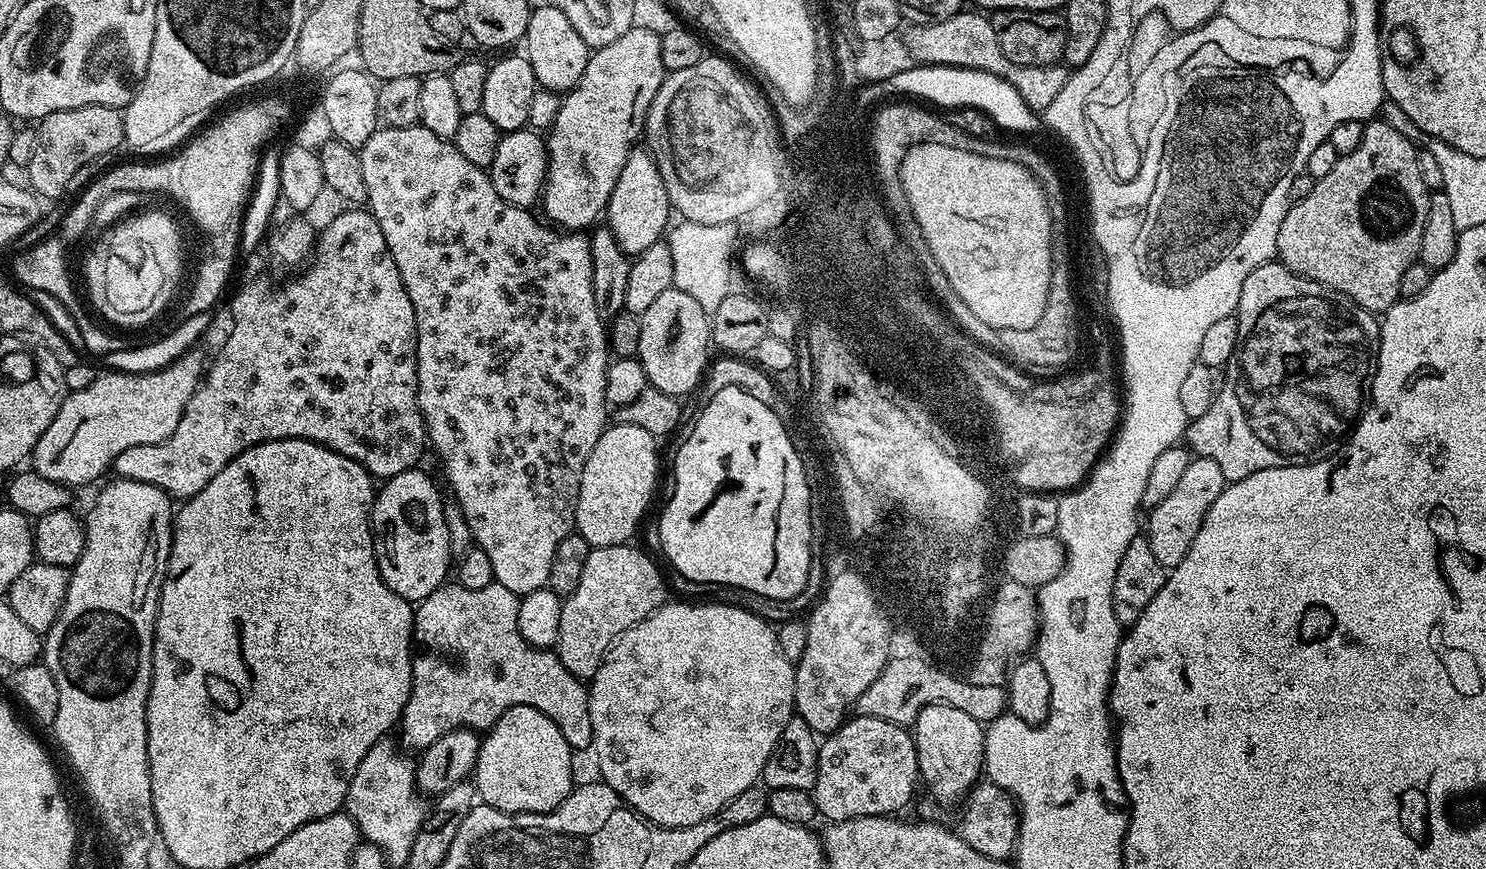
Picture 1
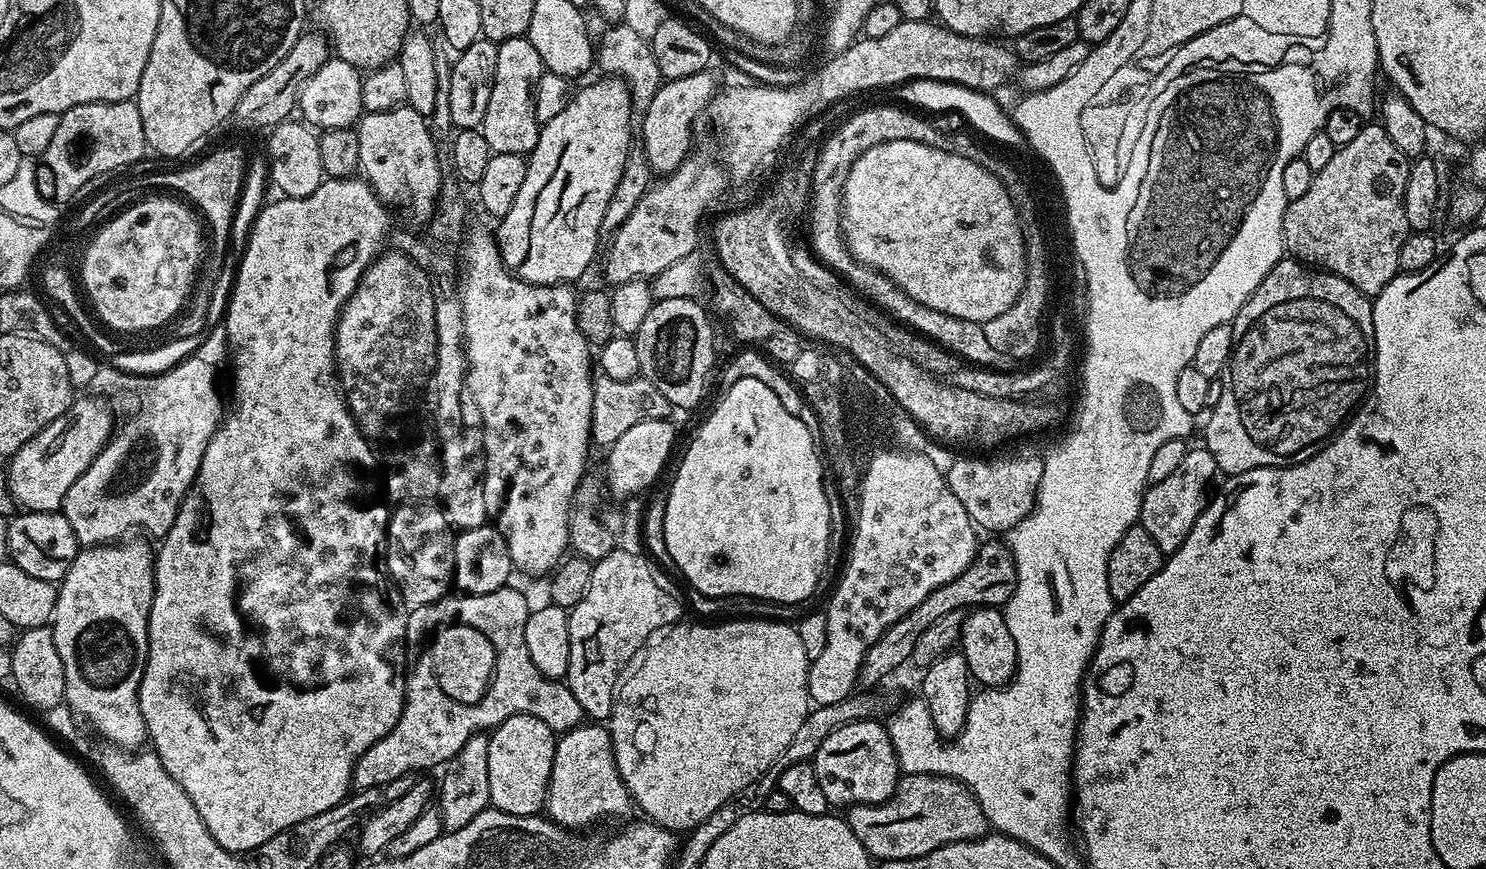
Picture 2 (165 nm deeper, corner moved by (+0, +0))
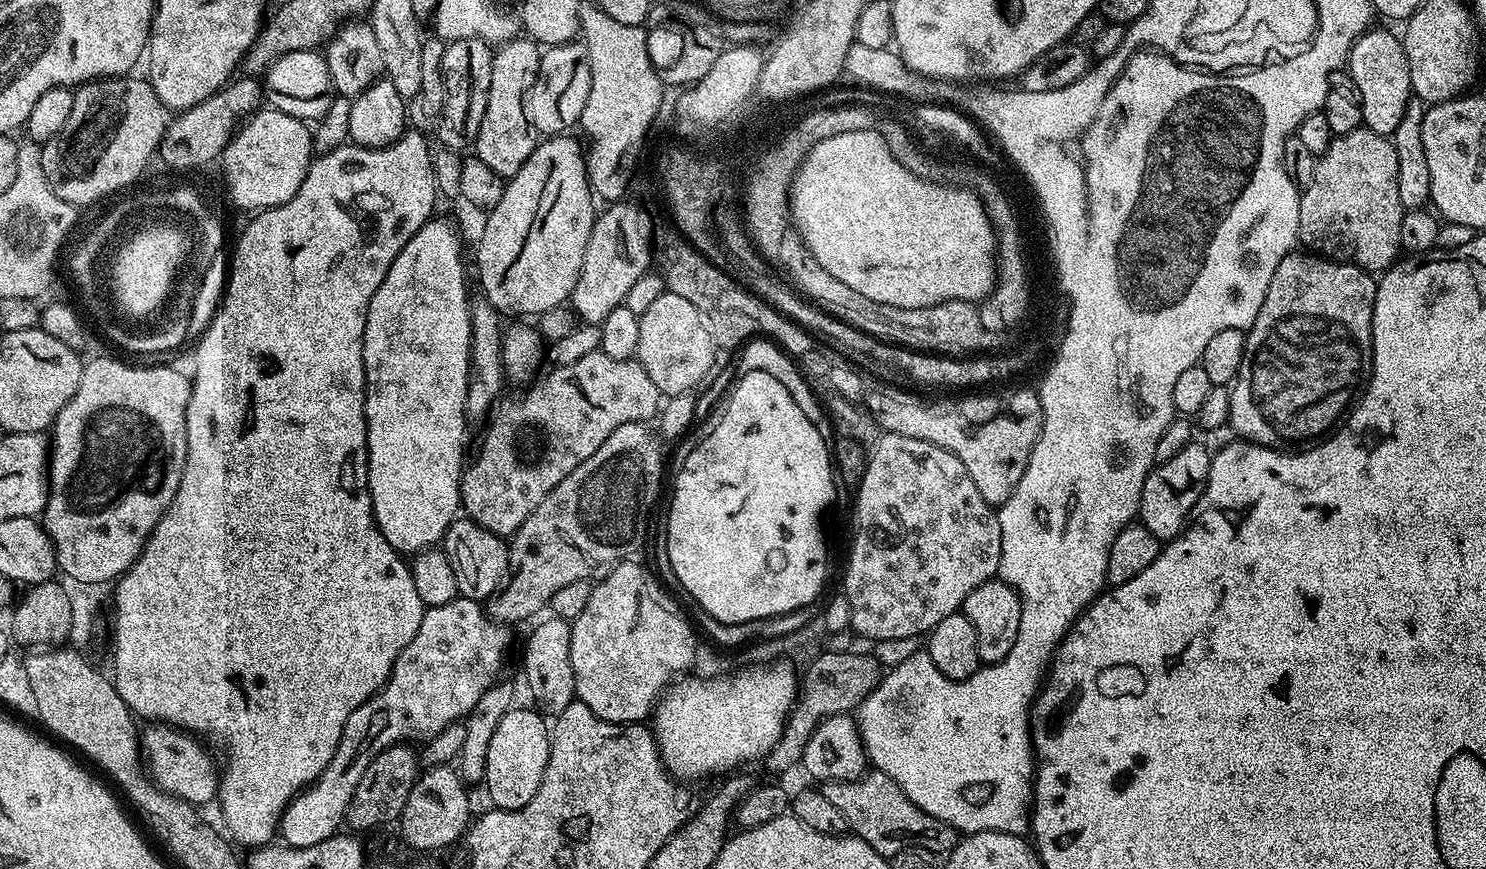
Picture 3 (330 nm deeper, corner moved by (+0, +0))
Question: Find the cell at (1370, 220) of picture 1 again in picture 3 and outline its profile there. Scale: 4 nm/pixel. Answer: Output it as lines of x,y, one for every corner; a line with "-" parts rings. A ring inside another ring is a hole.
1361,126
1350,134
1335,137
1317,159
1314,174
1300,194
1298,240
1309,253
1326,260
1339,260
1341,264
1353,264
1366,272
1383,274
1401,255
1400,235
1405,211
1402,202
1398,202
1398,154
1391,139

